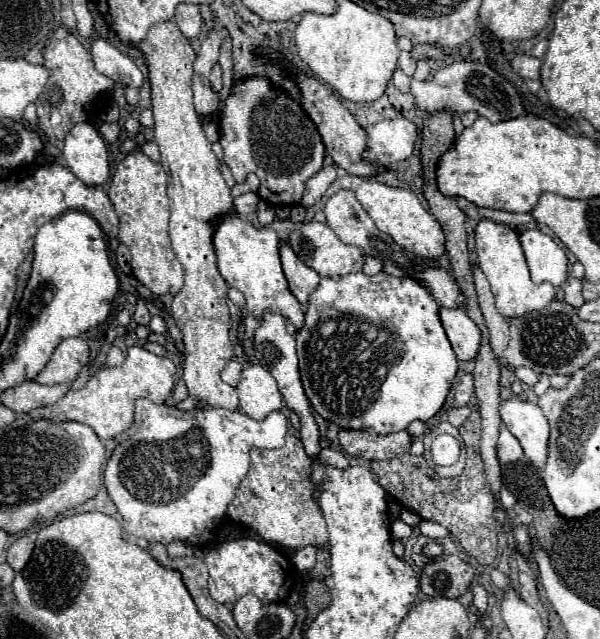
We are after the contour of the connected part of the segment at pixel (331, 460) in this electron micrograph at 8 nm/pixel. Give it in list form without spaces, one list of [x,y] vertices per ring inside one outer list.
[[[323,449],[319,459],[327,465],[349,465],[349,459],[341,451],[335,451],[335,449]]]

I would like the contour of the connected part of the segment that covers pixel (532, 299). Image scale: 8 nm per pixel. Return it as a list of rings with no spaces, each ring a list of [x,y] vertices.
[[[481,219],[475,227],[475,251],[477,251],[479,269],[485,273],[487,281],[491,283],[497,311],[501,315],[521,317],[529,311],[543,309],[555,297],[555,287],[551,283],[535,285],[531,281],[529,267],[527,267],[527,261],[519,243],[519,235],[511,227],[491,221],[491,219]]]

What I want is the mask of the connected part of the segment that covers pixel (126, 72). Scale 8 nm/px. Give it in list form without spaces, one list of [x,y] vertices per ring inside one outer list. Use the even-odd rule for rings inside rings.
[[[97,37],[91,41],[91,57],[95,63],[95,69],[127,87],[141,87],[143,83],[143,73],[137,69],[137,65],[123,55],[121,51],[117,51],[115,47],[111,47],[105,39]]]

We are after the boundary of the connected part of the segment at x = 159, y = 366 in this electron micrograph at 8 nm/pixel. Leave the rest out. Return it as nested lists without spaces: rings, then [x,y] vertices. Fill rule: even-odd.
[[[131,347],[123,365],[105,367],[95,371],[95,375],[77,391],[69,391],[63,399],[53,405],[39,407],[29,415],[33,419],[49,419],[55,423],[77,421],[89,425],[99,439],[111,439],[129,429],[133,421],[133,403],[137,397],[147,397],[155,403],[165,403],[175,385],[175,363],[169,357],[157,357],[143,347]]]

